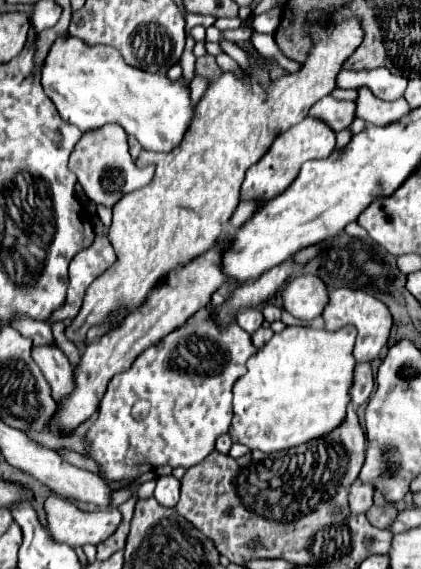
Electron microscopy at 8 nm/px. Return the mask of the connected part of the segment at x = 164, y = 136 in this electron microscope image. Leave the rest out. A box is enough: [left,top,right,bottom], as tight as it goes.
[41,35,195,151]

